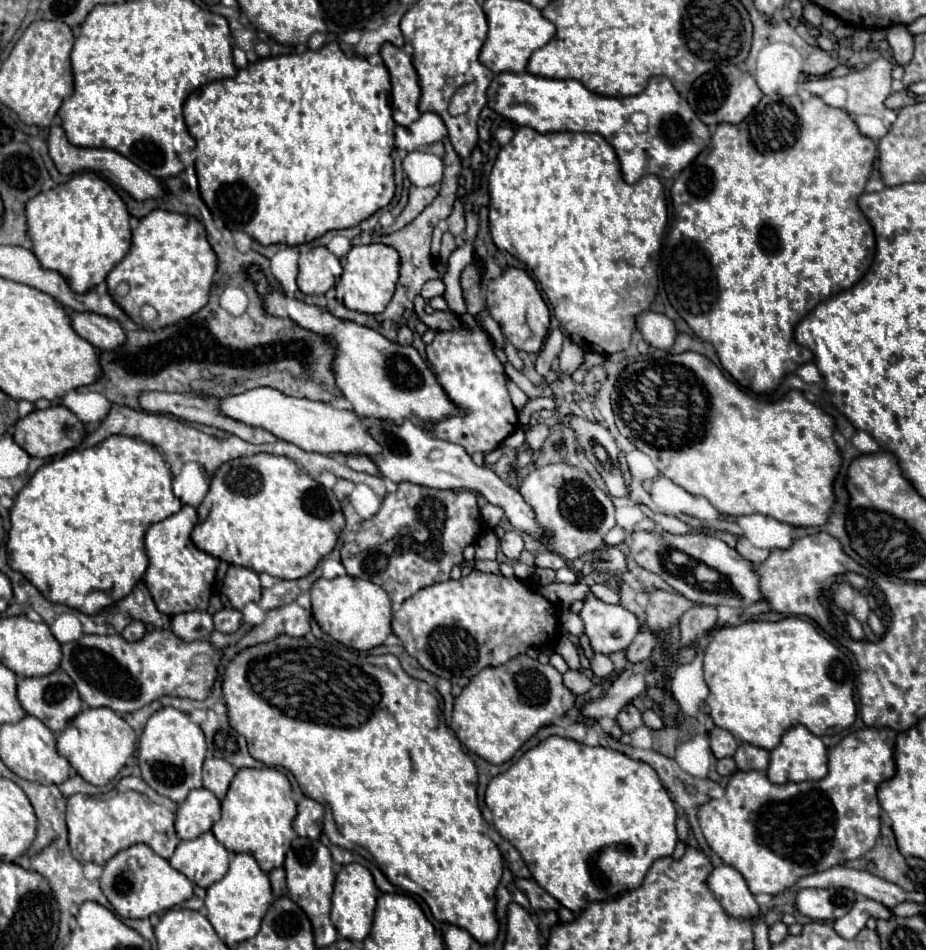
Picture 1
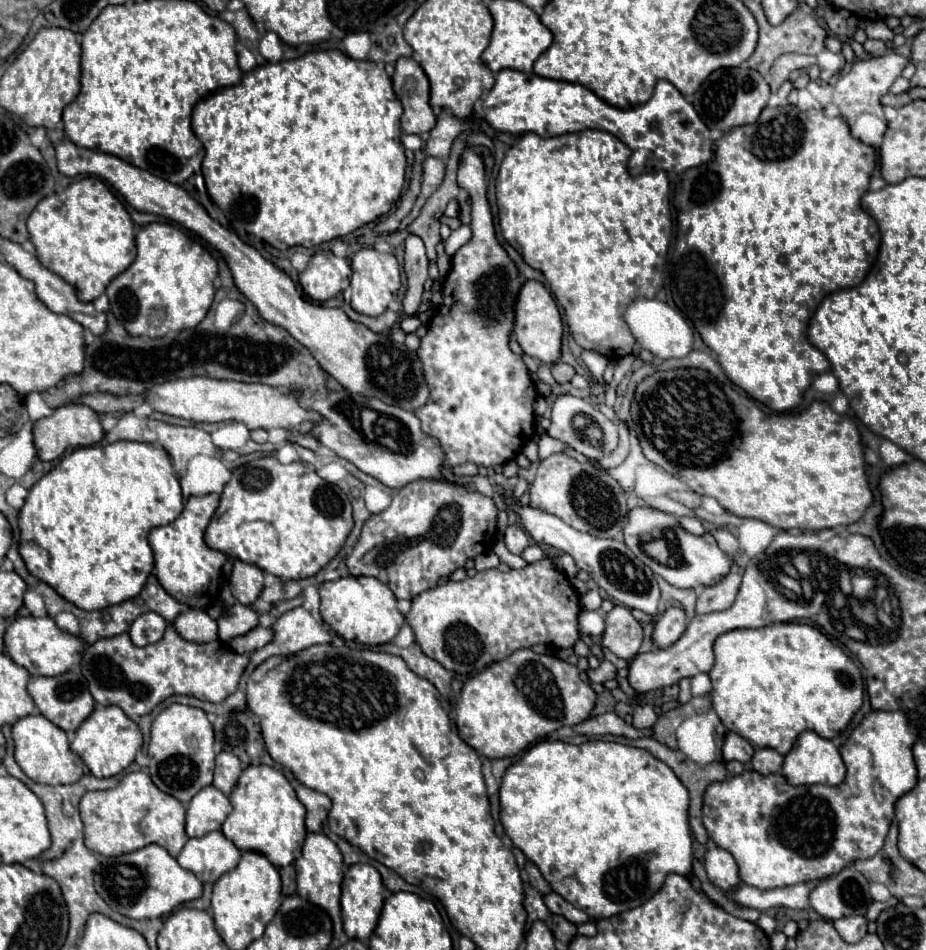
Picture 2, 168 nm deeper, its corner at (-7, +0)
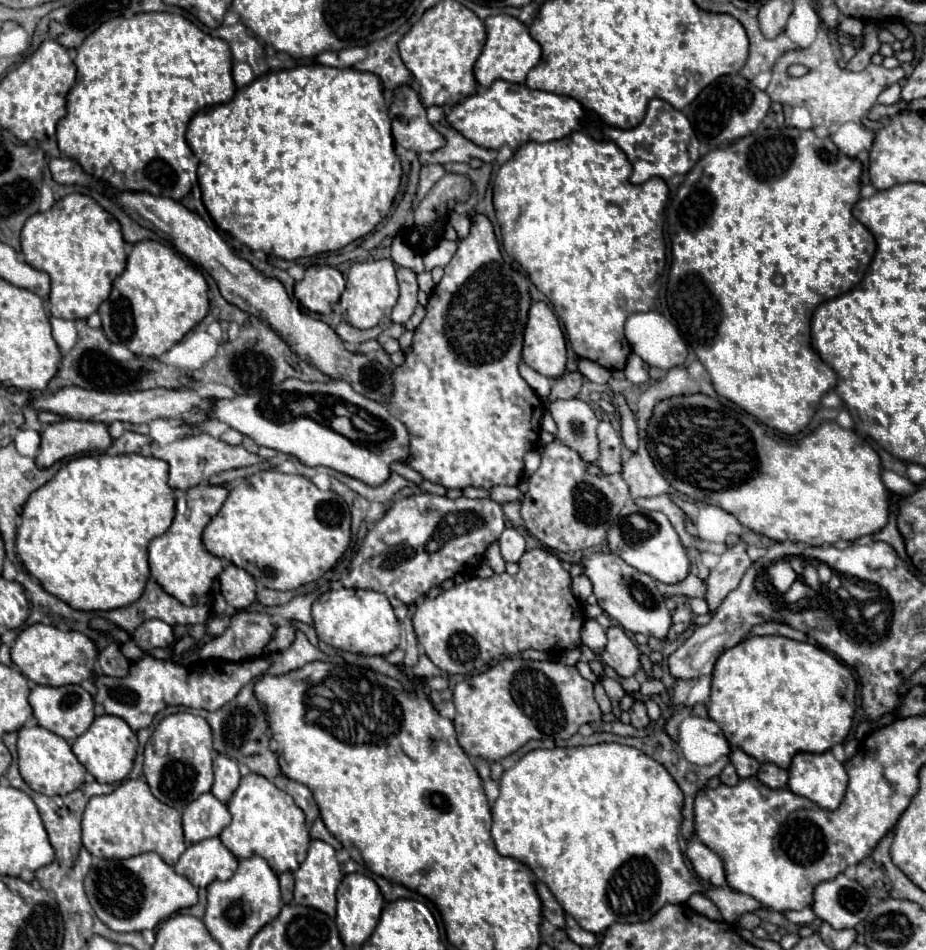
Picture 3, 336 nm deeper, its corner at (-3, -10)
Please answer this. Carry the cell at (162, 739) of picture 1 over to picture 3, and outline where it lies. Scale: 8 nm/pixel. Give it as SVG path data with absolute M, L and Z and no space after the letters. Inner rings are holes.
M190 712L170 714L154 728L144 748L144 776L160 802L182 812L200 794L212 788L212 730L208 722Z

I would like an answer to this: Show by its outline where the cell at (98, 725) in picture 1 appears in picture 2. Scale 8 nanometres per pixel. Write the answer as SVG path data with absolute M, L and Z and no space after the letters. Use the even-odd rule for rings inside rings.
M98 706L74 732L74 740L70 742L70 748L84 760L84 764L90 768L90 772L96 778L108 778L116 776L122 770L126 770L142 746L142 732L134 720L130 720L120 708L116 706Z

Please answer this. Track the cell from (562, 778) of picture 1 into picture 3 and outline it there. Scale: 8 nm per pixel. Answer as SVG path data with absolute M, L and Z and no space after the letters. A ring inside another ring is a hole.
M594 744L594 746L574 746L574 748L552 748L552 750L532 750L526 756L522 756L512 768L508 768L502 778L500 778L500 796L492 808L492 838L496 842L496 850L502 856L510 856L522 864L526 864L534 876L544 882L560 906L564 908L566 914L570 914L584 930L600 934L614 922L642 922L652 918L660 906L672 902L672 904L684 904L692 894L704 894L708 896L720 910L724 922L736 924L736 920L746 914L746 912L756 912L762 908L758 900L754 900L748 894L736 892L732 888L712 888L712 886L702 886L692 872L688 870L680 844L678 844L678 832L682 824L682 806L684 806L684 794L672 780L672 776L664 770L660 762L650 758L648 754L632 748L632 746L622 746L622 744Z

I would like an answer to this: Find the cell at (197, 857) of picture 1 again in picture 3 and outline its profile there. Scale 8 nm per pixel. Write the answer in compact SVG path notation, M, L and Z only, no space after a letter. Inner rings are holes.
M208 838L186 848L176 862L176 874L188 878L196 888L206 888L214 880L228 880L236 872L238 858L224 848L218 838Z

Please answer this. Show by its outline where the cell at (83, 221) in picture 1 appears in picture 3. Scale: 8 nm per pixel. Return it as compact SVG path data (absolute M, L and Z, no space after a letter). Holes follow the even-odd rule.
M68 194L58 200L50 210L32 214L22 230L22 252L32 268L46 272L52 280L50 314L68 320L88 318L92 312L96 312L98 306L108 298L112 290L112 280L120 276L126 266L124 236L118 220L108 214L92 196L86 194Z

